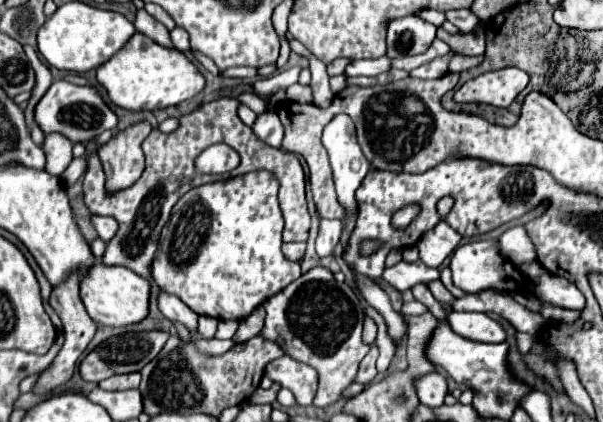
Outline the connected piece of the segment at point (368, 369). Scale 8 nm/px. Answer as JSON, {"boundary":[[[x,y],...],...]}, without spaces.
{"boundary":[[[372,345],[368,355],[360,363],[360,371],[358,371],[358,377],[356,377],[358,383],[366,383],[368,385],[368,383],[372,383],[376,379],[376,375],[378,375],[378,371],[376,371],[376,359],[378,359],[378,347]]]}

